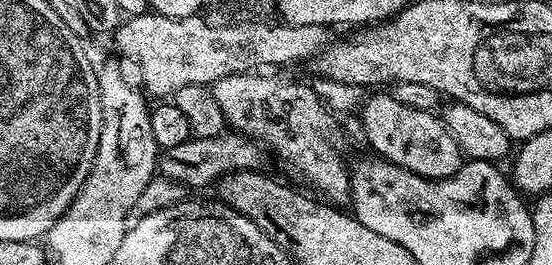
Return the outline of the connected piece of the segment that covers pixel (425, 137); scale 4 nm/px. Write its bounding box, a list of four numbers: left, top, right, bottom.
[361,92,465,178]

